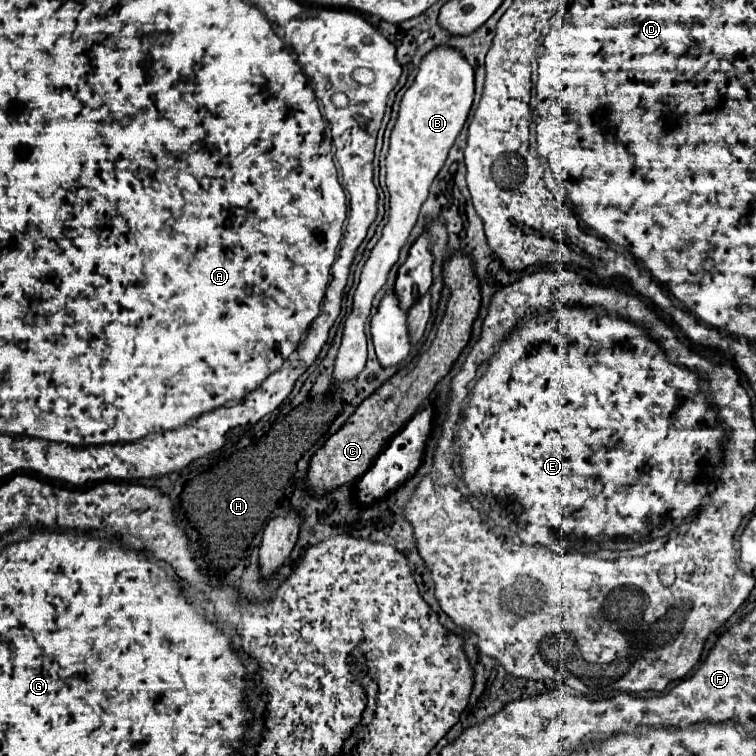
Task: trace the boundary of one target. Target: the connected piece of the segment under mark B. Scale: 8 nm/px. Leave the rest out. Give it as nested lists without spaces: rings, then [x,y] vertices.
[[[454,48],[432,50],[422,60],[414,84],[402,96],[398,120],[392,128],[390,148],[386,154],[386,186],[390,192],[390,216],[382,230],[380,240],[372,248],[370,258],[366,260],[360,274],[360,284],[354,292],[352,312],[348,314],[342,332],[342,344],[332,378],[332,390],[340,388],[346,380],[356,378],[364,370],[366,364],[364,326],[372,308],[372,300],[376,292],[384,286],[392,264],[398,260],[400,248],[406,244],[410,230],[416,224],[418,212],[424,200],[428,198],[430,184],[436,178],[438,170],[444,166],[448,150],[452,148],[456,136],[460,134],[468,118],[472,96],[474,96],[474,70]]]

